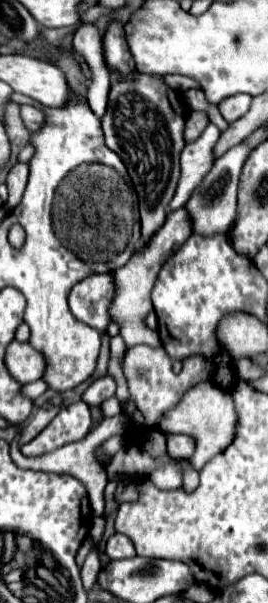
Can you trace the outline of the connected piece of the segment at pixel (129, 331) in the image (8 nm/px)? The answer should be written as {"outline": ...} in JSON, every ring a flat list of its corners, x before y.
{"outline":[[187,209,171,211,167,215,165,225,153,235,153,239,143,247,143,251,137,251,127,265,123,265,119,271,113,271,117,289,115,289,115,299,109,307,109,313,111,313,111,319,121,325,121,337,123,337,127,349,131,349,139,343,145,343,145,345,151,345,151,347,161,345,159,335,143,323,145,315,149,311,153,311,151,289,153,289,153,283,157,279,157,273,159,273,161,265,167,261,167,257,171,253,175,253,177,247,181,247,191,237,191,233,193,233,193,223,191,223,191,215,187,213]]}

